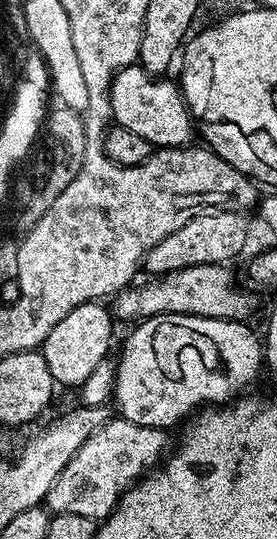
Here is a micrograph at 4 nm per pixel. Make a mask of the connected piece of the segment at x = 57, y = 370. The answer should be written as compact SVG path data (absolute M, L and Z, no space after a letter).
M88 301L84 305L74 307L62 323L46 335L42 352L46 359L46 367L50 367L50 375L57 386L72 385L79 387L86 383L86 379L109 356L108 348L112 345L112 325L114 318L109 306L104 303Z

